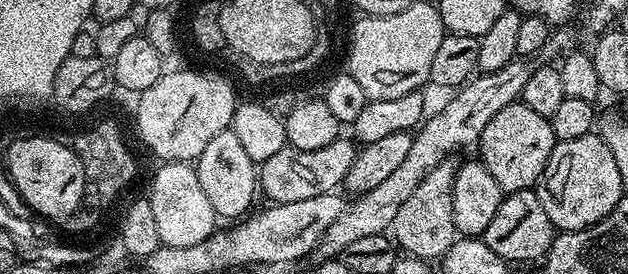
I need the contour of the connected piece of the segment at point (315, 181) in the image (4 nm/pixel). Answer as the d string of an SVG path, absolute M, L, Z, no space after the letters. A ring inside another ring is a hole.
M335 138L332 143L316 151L301 151L288 144L281 152L269 156L269 160L258 163L257 186L262 197L264 194L271 204L293 204L293 200L310 200L313 196L338 191L339 185L348 181L357 153L356 143L348 138Z

